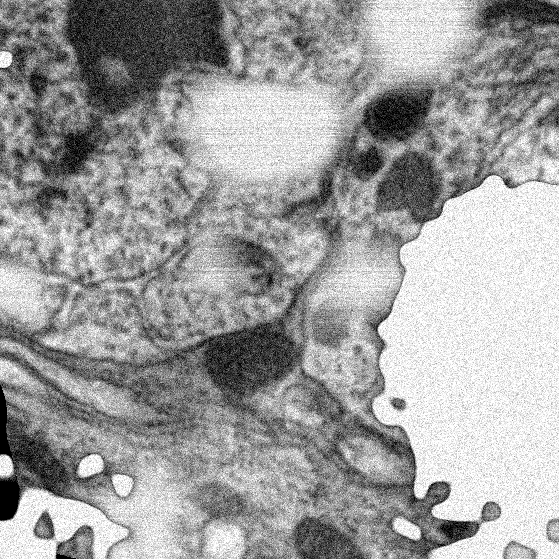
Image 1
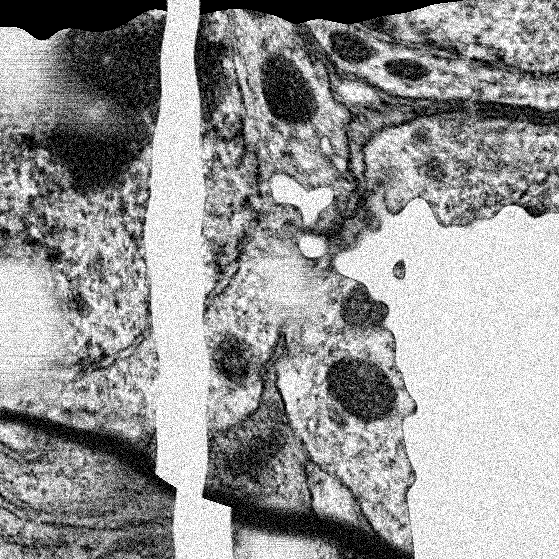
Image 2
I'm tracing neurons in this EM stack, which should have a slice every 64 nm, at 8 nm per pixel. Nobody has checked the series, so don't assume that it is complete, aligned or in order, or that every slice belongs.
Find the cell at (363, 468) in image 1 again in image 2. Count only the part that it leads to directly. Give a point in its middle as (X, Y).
(335, 505)

